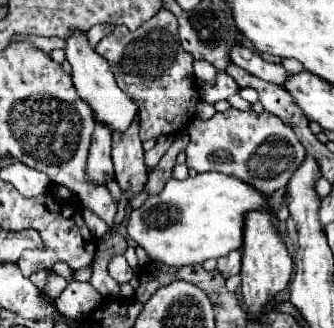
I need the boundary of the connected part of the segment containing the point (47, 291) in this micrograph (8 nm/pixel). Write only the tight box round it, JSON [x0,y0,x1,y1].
[43,270,68,300]

